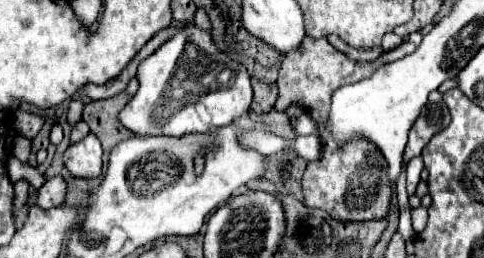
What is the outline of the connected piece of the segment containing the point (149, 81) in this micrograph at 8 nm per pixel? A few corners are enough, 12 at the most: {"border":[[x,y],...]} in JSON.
{"border":[[194,23],[146,57],[120,123],[208,133],[248,113],[246,67]]}

